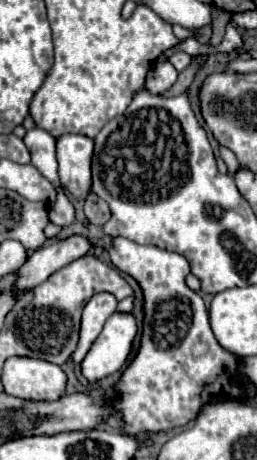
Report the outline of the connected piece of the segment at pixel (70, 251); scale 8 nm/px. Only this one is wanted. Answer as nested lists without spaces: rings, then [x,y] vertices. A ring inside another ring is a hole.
[[[72,236],[60,242],[54,242],[50,246],[44,246],[36,252],[32,252],[26,260],[26,264],[18,270],[18,282],[16,286],[20,290],[32,290],[36,288],[40,282],[44,282],[50,274],[54,274],[56,270],[64,268],[68,262],[82,258],[84,254],[88,254],[90,250],[90,242],[84,236]]]

